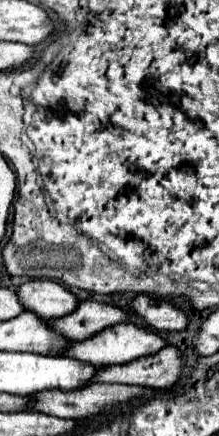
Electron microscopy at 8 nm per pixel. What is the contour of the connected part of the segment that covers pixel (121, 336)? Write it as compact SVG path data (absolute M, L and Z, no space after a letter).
M120 323L120 325L114 325L114 327L100 331L98 335L86 339L86 341L76 341L70 347L70 351L66 351L62 355L82 359L82 361L90 361L90 363L108 363L110 365L110 363L130 363L138 357L158 353L164 347L168 347L168 341L164 337L160 337L158 333L154 333L152 329L146 329L146 327L140 327L134 323Z

